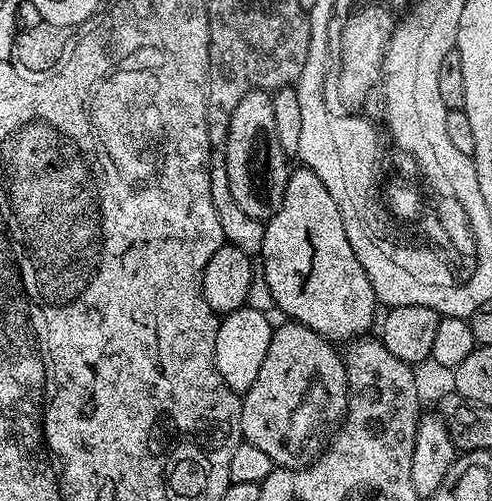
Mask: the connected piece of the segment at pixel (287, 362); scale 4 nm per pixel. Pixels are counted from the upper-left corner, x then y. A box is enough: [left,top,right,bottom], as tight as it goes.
[242,320,350,470]

